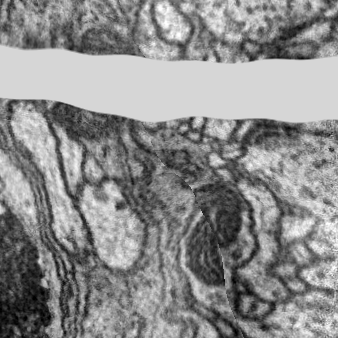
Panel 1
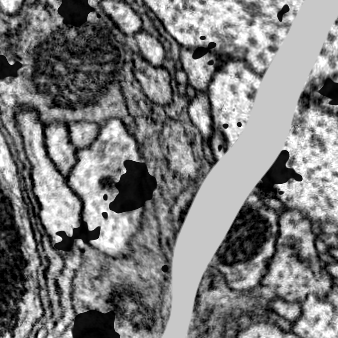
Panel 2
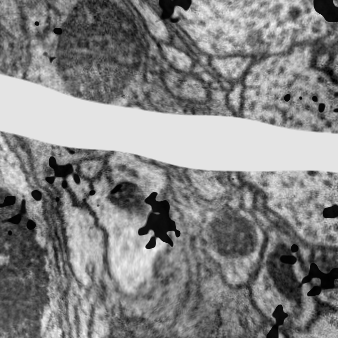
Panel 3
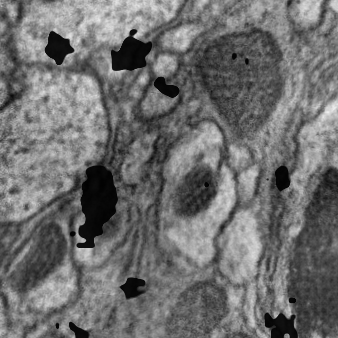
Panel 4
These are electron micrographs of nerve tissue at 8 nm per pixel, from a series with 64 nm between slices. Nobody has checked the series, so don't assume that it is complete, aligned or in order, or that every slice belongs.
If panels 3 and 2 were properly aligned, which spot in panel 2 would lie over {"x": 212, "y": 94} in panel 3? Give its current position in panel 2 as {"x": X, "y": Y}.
{"x": 180, "y": 97}

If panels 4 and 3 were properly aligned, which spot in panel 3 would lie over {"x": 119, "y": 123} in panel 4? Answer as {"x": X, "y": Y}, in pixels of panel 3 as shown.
{"x": 231, "y": 105}

